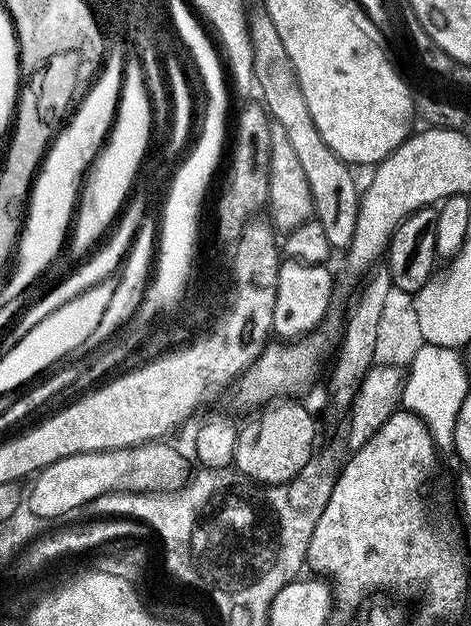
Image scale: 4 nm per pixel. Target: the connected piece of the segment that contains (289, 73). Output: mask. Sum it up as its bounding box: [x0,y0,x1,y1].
[249,20,359,250]

